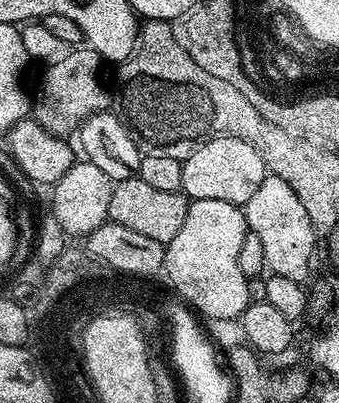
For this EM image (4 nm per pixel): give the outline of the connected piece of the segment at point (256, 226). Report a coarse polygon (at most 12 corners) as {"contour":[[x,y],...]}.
{"contour":[[271,174],[243,205],[267,271],[303,285],[318,229]]}

